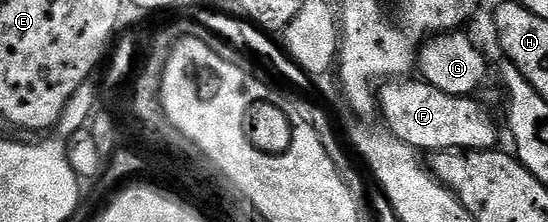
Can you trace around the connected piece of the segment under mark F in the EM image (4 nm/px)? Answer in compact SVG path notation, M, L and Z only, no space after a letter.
M391 79L380 93L380 105L386 108L384 124L404 143L427 149L458 149L457 151L490 151L498 141L498 125L488 110L473 96L444 95L421 79Z

